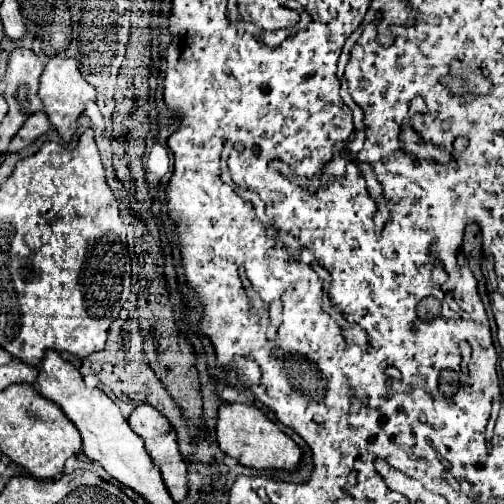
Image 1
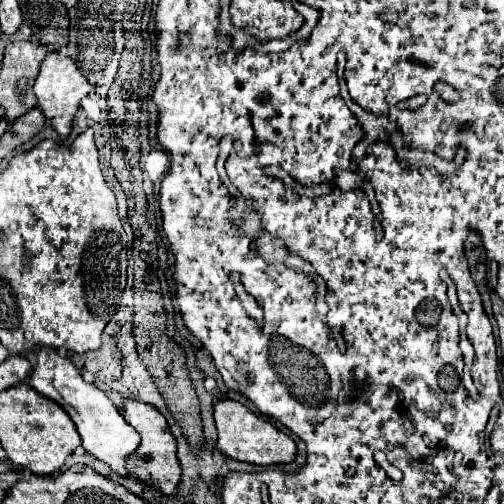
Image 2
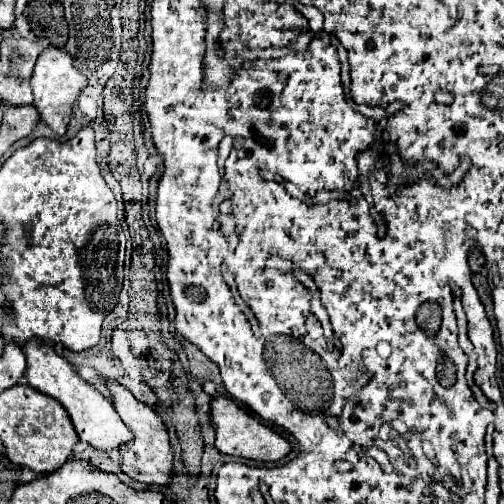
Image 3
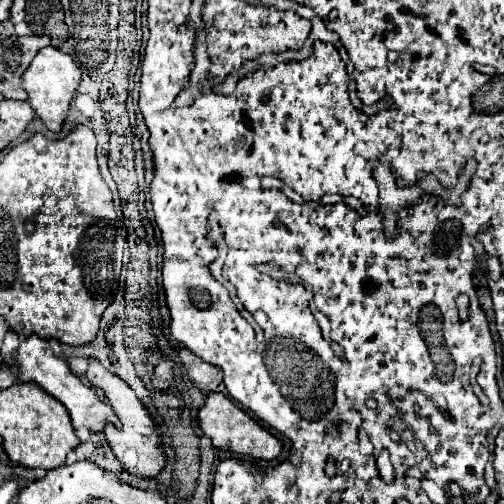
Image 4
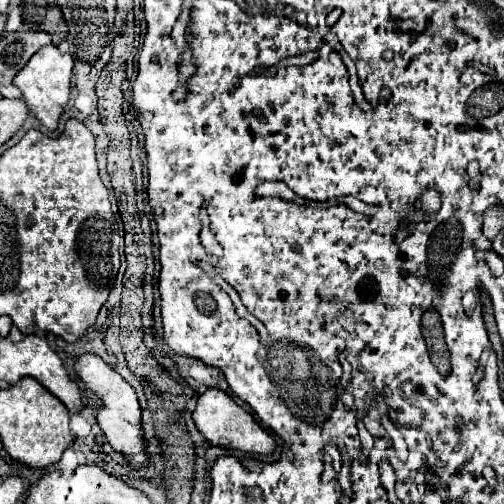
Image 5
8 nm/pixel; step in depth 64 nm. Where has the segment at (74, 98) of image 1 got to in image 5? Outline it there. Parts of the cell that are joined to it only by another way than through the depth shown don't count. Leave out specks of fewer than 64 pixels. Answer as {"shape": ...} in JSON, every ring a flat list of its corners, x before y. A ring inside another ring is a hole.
{"shape":[[48,44,44,48,40,48,30,60,28,64,18,72,18,76,14,78,14,84,22,90,24,94,24,102,28,104,28,110,48,128,48,130,56,130,58,128,58,120,68,104,70,98,70,88,72,88,72,70,74,70,74,62,70,54,62,54,54,44]]}

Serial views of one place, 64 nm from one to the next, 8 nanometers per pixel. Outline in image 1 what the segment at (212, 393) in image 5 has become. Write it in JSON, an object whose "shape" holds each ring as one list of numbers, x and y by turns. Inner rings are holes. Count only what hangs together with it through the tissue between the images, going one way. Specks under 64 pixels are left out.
{"shape":[[246,404,220,406,216,432,222,452,238,460,242,466,256,470,288,470,288,472,298,470,298,462,302,456,300,448,256,406,246,406]]}

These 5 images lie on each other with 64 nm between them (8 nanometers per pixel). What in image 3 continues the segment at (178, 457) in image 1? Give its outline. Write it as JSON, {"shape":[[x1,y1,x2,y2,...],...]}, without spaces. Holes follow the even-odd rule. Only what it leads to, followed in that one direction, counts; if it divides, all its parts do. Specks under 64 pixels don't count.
{"shape":[[108,380,106,382,108,390,114,396,114,408,120,414,120,418,124,420,124,424,134,432,134,440,130,444,126,444,124,448,120,448,118,460,120,460,120,468,124,474,128,474,130,478,144,482,144,484,156,484,156,486,170,486,170,478,172,478,172,460,174,460,174,450,170,446,170,436,168,430,162,422,162,418,148,408,146,404,142,404,140,400,136,400,132,396,132,392,124,390,124,386,120,388,120,384]]}

